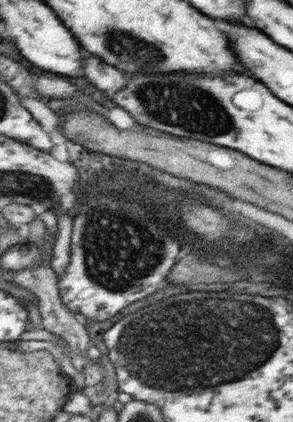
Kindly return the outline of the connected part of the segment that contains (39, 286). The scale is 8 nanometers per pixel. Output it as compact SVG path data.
M44 266L44 268L38 268L38 270L20 270L16 274L16 284L22 284L24 288L32 290L36 296L38 296L38 310L42 314L42 324L44 324L44 330L50 330L54 332L56 336L62 336L66 338L74 350L80 350L80 352L86 352L90 348L90 336L88 336L88 330L82 322L82 318L78 318L70 306L64 304L64 298L62 298L62 288L60 288L60 280L56 278L56 272L50 270L50 266Z

